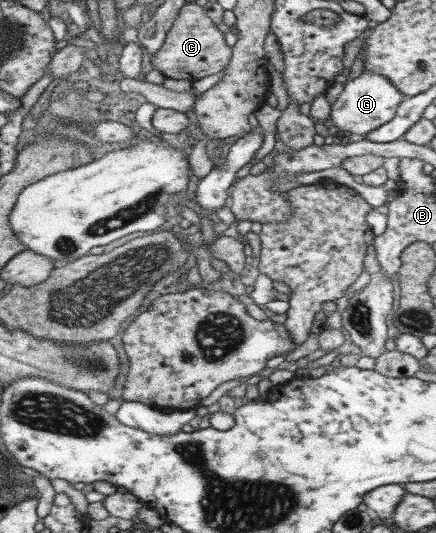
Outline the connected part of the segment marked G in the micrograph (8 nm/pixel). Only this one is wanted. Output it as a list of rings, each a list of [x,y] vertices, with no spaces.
[[[362,71],[357,78],[345,83],[340,96],[332,104],[330,126],[339,135],[368,135],[395,116],[396,109],[403,99],[405,96],[392,83],[388,82],[386,77],[372,73],[372,71]]]

